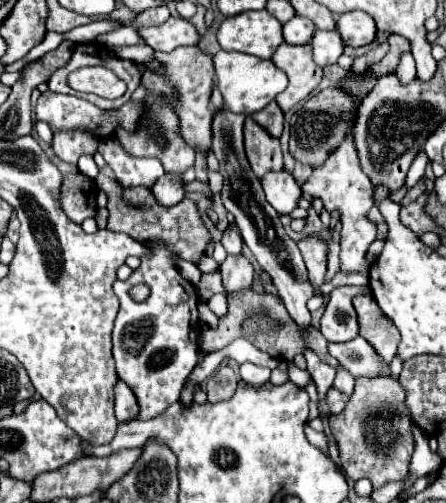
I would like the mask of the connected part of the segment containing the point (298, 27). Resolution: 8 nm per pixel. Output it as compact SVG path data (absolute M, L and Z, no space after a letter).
M294 16L290 22L284 24L284 40L288 44L308 44L316 26L312 20L304 16Z

